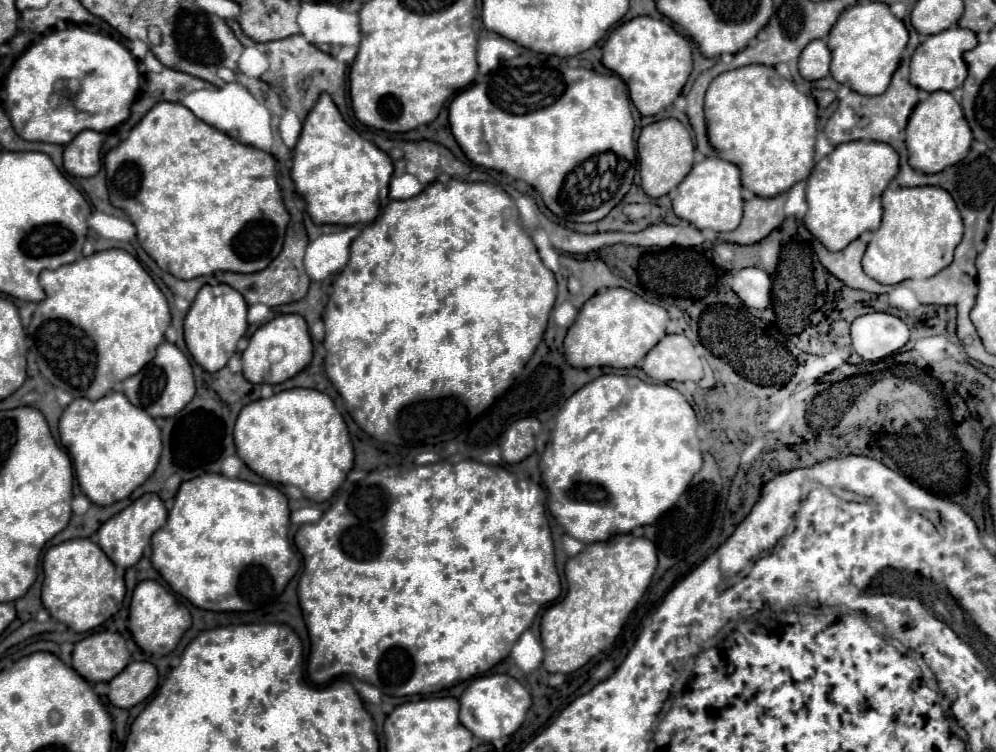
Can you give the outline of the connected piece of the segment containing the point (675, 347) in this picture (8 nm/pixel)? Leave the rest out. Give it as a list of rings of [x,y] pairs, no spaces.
[[[666,334],[646,354],[642,370],[654,382],[698,382],[702,378],[702,364],[694,352],[692,342],[680,334]]]

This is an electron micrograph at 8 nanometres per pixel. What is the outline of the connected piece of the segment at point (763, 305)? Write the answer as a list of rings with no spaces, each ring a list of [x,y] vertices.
[[[742,268],[730,280],[732,290],[740,296],[740,300],[758,310],[766,310],[770,306],[770,276],[760,268]]]

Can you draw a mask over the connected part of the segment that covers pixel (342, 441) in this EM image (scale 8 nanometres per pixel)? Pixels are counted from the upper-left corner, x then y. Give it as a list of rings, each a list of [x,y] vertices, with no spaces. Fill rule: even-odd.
[[[310,388],[282,390],[270,398],[260,398],[256,402],[246,404],[236,418],[234,444],[236,454],[252,472],[274,484],[294,484],[304,492],[306,498],[314,502],[330,500],[332,494],[340,488],[340,484],[346,480],[346,474],[352,470],[354,464],[354,450],[342,414],[336,410],[330,396]]]

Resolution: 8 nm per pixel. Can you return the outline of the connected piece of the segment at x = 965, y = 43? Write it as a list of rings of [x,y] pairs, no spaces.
[[[958,26],[928,36],[926,42],[922,42],[916,48],[914,56],[912,56],[912,62],[910,62],[910,82],[916,88],[922,88],[926,92],[936,92],[936,90],[952,92],[954,88],[964,84],[964,78],[966,78],[966,72],[968,72],[968,68],[966,68],[966,64],[962,60],[962,54],[966,50],[972,50],[976,44],[978,44],[976,34],[972,30],[958,28]]]

